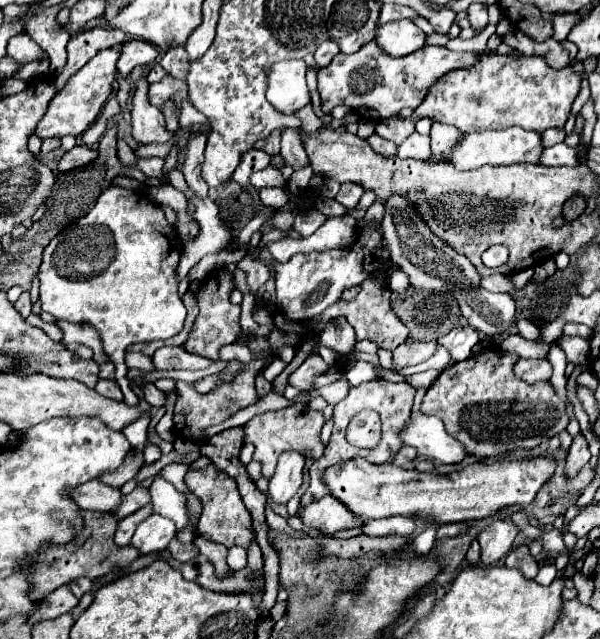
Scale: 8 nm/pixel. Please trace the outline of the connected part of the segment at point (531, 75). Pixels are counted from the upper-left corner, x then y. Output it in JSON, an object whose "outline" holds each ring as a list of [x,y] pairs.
{"outline":[[[485,50],[475,66],[447,72],[429,88],[425,100],[415,108],[417,118],[451,124],[465,134],[483,130],[505,130],[521,126],[543,134],[547,128],[563,128],[571,104],[581,90],[581,76],[571,70],[553,70],[541,56],[501,56]]]}

